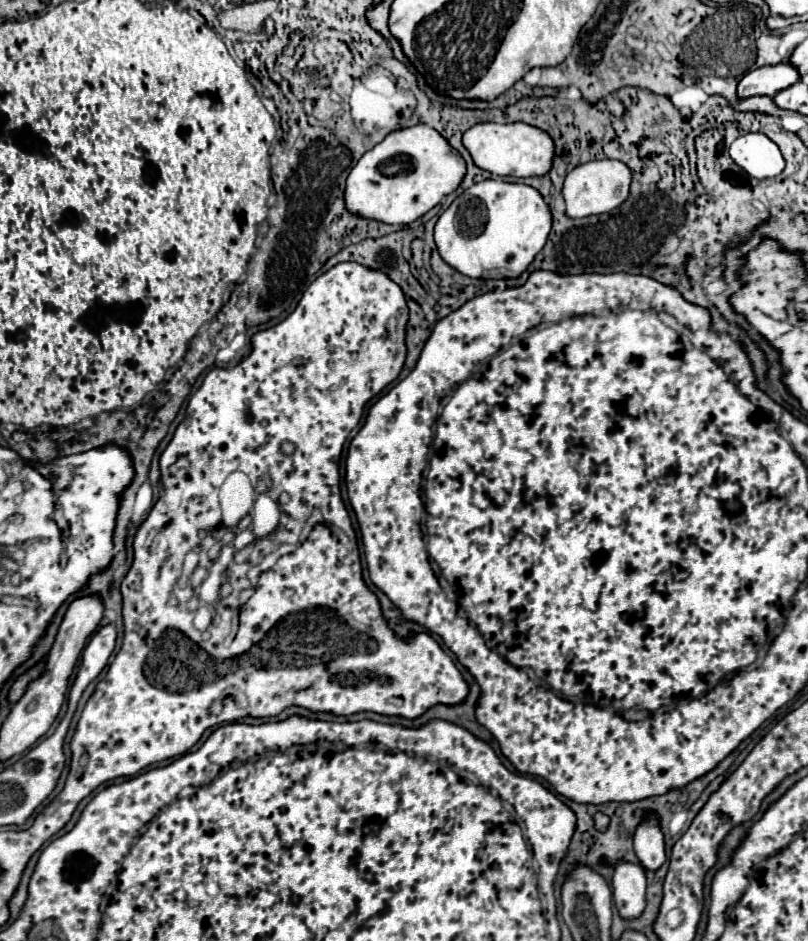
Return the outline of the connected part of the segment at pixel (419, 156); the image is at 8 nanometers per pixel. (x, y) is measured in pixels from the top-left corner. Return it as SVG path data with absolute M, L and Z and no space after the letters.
M415 125L409 129L393 131L389 133L379 145L375 145L371 151L367 151L359 163L351 169L347 177L347 189L345 189L345 203L351 213L357 213L367 219L375 219L381 223L395 223L395 225L407 225L425 215L429 209L433 209L443 197L453 193L459 183L463 181L467 173L465 159L449 145L449 141L435 131L429 125Z

